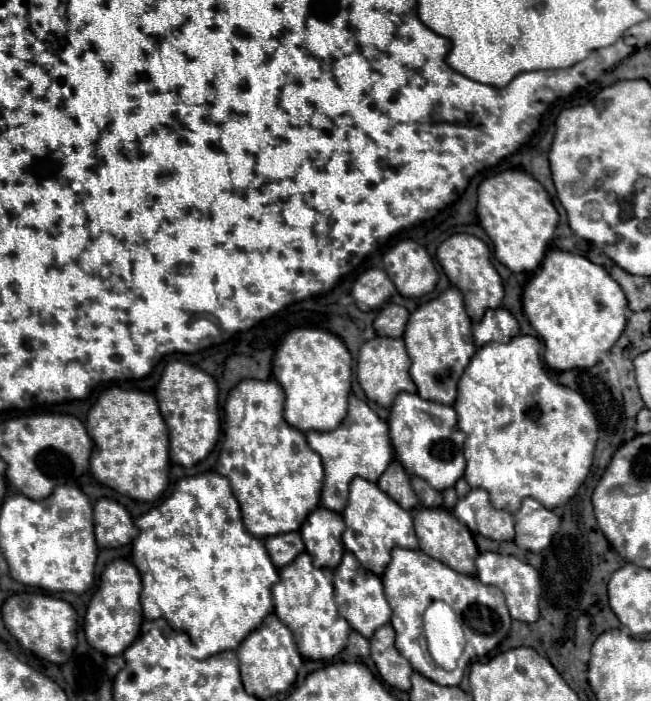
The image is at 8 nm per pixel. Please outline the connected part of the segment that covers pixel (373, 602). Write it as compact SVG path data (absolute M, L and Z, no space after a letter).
M347 551L343 555L339 567L335 569L333 585L335 585L335 601L337 601L337 607L339 607L339 615L345 617L357 633L361 633L363 637L369 639L375 633L377 627L389 623L391 607L389 607L389 603L383 595L381 579L375 573L369 573L367 569L363 569L353 553Z

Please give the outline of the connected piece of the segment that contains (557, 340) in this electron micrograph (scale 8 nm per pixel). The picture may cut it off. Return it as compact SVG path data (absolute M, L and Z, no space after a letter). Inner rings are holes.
M551 249L545 255L541 267L525 285L522 304L529 323L545 341L545 363L555 371L567 371L573 367L593 367L601 359L601 355L615 345L627 321L627 299L619 283L601 265L595 265L581 255L561 249Z

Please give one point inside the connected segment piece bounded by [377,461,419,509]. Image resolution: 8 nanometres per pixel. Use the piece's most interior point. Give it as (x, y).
(395, 482)

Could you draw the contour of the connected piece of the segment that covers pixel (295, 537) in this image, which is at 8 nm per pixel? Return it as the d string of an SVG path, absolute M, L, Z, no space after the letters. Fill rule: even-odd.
M299 531L293 533L283 533L277 537L267 537L265 547L269 551L269 557L275 567L285 567L289 561L293 561L299 553L305 551L305 545L301 541Z

